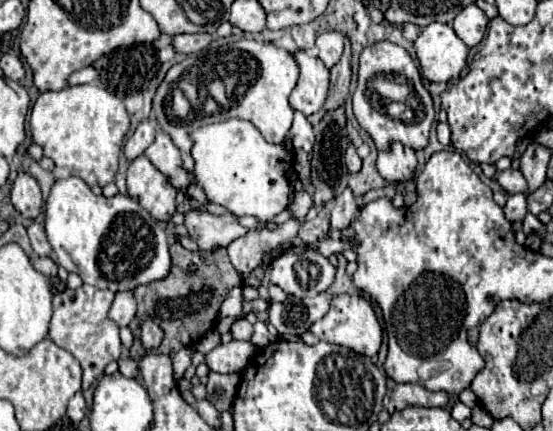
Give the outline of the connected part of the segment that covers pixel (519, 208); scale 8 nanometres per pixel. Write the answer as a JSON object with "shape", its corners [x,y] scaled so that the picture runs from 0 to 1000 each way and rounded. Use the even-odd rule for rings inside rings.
{"shape":[[[933,448],[933,452],[922,452],[915,476],[911,476],[911,494],[915,494],[915,508],[922,517],[929,513],[944,513],[948,499],[955,494],[951,485],[951,452],[948,448]]]}

